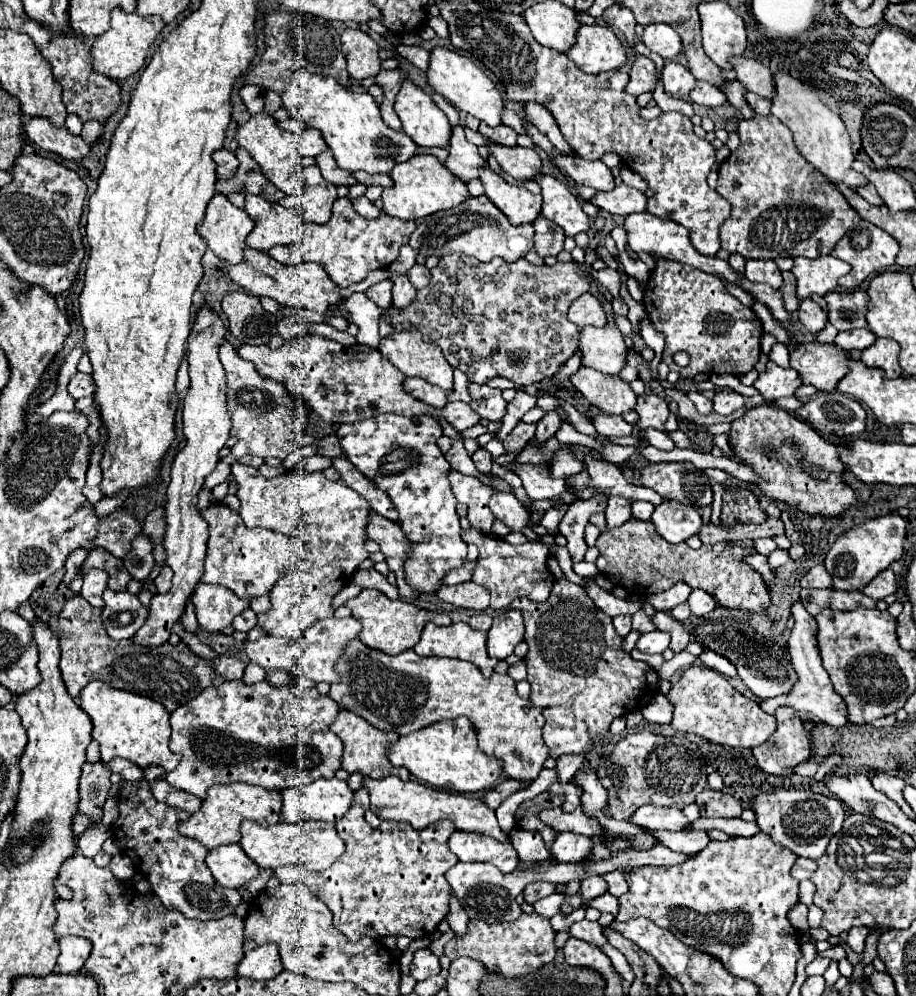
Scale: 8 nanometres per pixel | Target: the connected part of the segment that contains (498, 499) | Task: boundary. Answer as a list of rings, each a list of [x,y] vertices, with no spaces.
[[[496,491],[492,495],[492,501],[490,501],[490,507],[492,507],[492,513],[496,519],[502,519],[512,531],[520,531],[522,527],[528,525],[528,511],[524,509],[524,505],[512,495],[512,493],[502,493],[502,491]]]

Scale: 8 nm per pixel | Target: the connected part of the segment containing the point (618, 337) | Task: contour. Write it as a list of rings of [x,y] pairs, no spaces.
[[[584,327],[580,331],[580,349],[584,353],[584,367],[618,375],[626,365],[628,349],[622,333],[616,327]]]

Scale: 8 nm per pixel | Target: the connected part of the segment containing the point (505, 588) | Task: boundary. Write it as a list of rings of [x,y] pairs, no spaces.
[[[470,527],[462,531],[464,543],[474,543],[480,551],[476,559],[476,569],[472,571],[472,581],[486,587],[492,595],[492,609],[506,609],[514,599],[528,597],[536,603],[542,603],[548,599],[552,585],[554,585],[554,575],[546,567],[548,559],[548,549],[544,543],[524,543],[524,545],[510,545],[502,537],[490,535],[490,533],[480,533],[478,529]]]

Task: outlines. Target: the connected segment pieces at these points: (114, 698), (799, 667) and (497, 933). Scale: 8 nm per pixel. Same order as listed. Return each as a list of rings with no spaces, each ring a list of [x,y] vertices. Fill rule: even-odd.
[[[92,681],[80,693],[80,707],[92,719],[92,725],[94,725],[92,739],[100,743],[102,763],[110,763],[114,757],[122,757],[136,763],[142,769],[150,765],[164,767],[166,771],[176,769],[180,755],[168,749],[168,741],[170,741],[168,717],[170,715],[166,713],[162,703],[144,695],[114,689],[100,681]]]
[[[798,601],[792,605],[792,617],[794,617],[794,627],[788,639],[788,653],[792,657],[792,665],[798,673],[798,683],[792,689],[792,693],[788,693],[786,697],[776,697],[776,699],[766,699],[760,703],[760,707],[768,713],[774,715],[778,707],[788,705],[794,707],[798,713],[806,713],[806,715],[814,715],[816,723],[826,723],[832,727],[844,727],[848,723],[846,719],[846,705],[844,699],[834,691],[828,673],[822,669],[822,661],[820,661],[820,653],[816,649],[816,619],[804,609],[804,605]]]
[[[522,913],[516,921],[512,923],[492,923],[488,925],[486,921],[480,921],[480,919],[470,919],[468,921],[468,931],[462,935],[462,937],[454,937],[450,939],[446,945],[444,945],[444,955],[450,957],[452,961],[458,959],[458,957],[470,957],[470,959],[476,959],[480,961],[490,973],[496,973],[496,975],[502,975],[506,979],[518,979],[518,977],[526,977],[526,975],[532,975],[534,971],[542,969],[544,965],[548,965],[554,955],[556,955],[556,943],[554,943],[554,929],[550,925],[550,921],[546,917],[540,917],[536,913],[532,915],[526,915]]]

